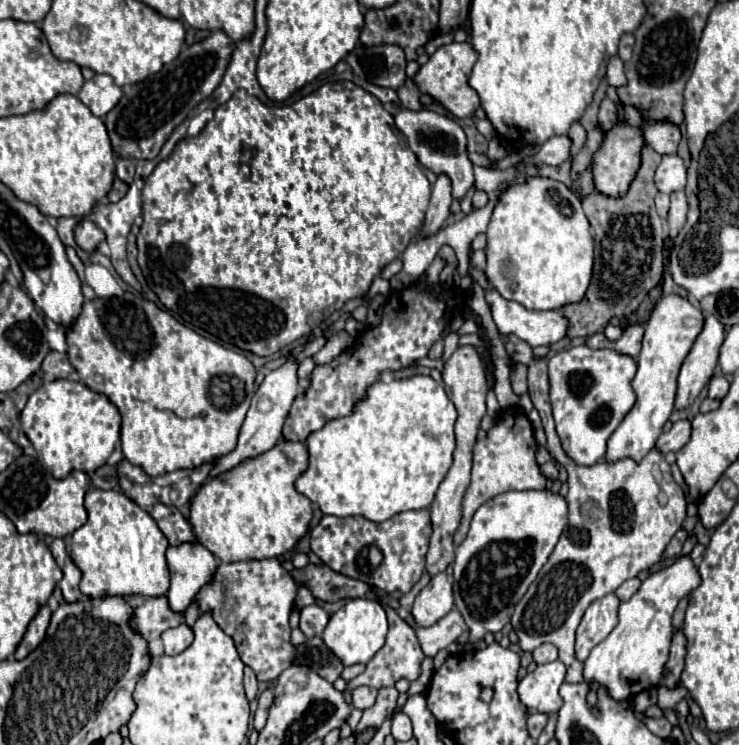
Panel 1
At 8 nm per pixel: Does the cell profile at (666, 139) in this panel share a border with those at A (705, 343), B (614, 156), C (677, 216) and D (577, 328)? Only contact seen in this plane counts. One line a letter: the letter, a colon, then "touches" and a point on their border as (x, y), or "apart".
A: apart
B: touches (643, 135)
C: apart
D: touches (654, 149)

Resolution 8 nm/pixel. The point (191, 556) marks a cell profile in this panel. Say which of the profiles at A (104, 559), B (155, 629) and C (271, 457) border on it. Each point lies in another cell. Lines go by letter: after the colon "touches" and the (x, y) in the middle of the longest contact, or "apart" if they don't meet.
A: touches (168, 570)
B: touches (170, 607)
C: touches (209, 551)

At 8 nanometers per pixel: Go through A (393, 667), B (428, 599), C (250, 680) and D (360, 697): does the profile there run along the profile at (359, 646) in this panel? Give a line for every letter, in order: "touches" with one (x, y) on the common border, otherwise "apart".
A: touches (385, 636)
B: apart
C: apart
D: apart

